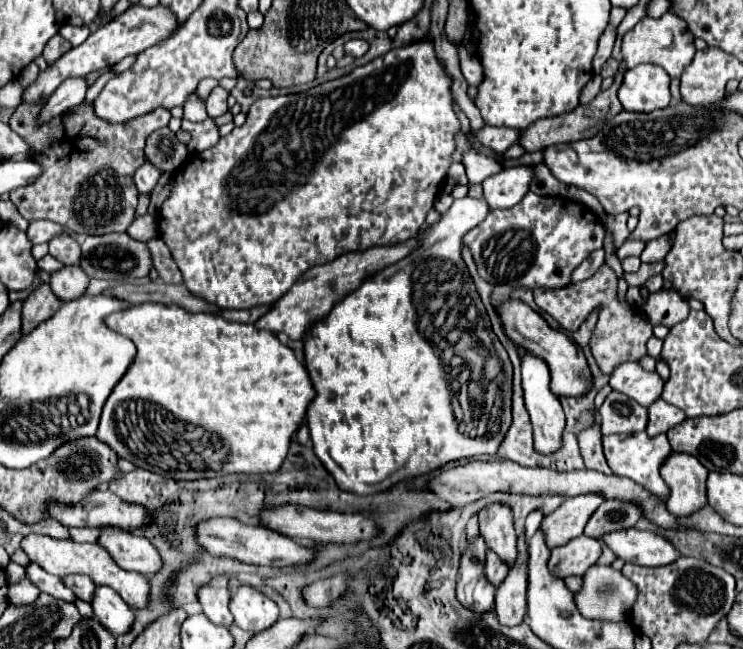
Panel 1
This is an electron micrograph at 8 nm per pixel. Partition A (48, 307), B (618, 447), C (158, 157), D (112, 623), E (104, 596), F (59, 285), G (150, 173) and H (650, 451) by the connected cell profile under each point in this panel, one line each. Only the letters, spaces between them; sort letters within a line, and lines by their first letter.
A
B H
C
D E
F
G

